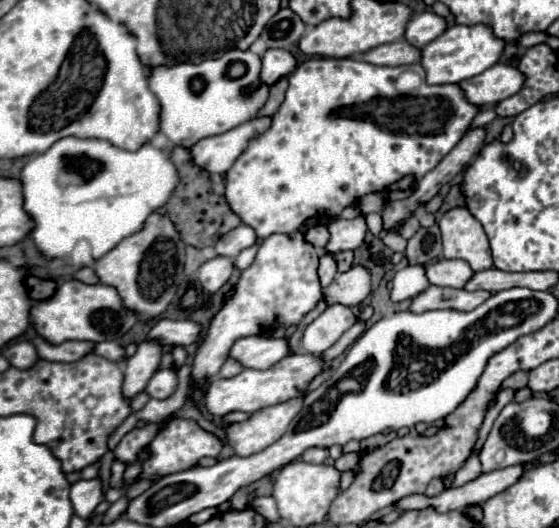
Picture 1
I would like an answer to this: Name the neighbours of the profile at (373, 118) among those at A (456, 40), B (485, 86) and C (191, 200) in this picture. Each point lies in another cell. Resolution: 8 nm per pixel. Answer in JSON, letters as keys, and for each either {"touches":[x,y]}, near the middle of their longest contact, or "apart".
{"A":{"touches":[431,83]},"B":{"touches":[466,98]},"C":{"touches":[228,201]}}

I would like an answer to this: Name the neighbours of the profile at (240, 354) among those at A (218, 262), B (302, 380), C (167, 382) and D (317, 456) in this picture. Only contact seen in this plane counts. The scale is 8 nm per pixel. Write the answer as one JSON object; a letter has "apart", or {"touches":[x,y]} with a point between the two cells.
{"A":"apart","B":{"touches":[271,365]},"C":"apart","D":"apart"}

